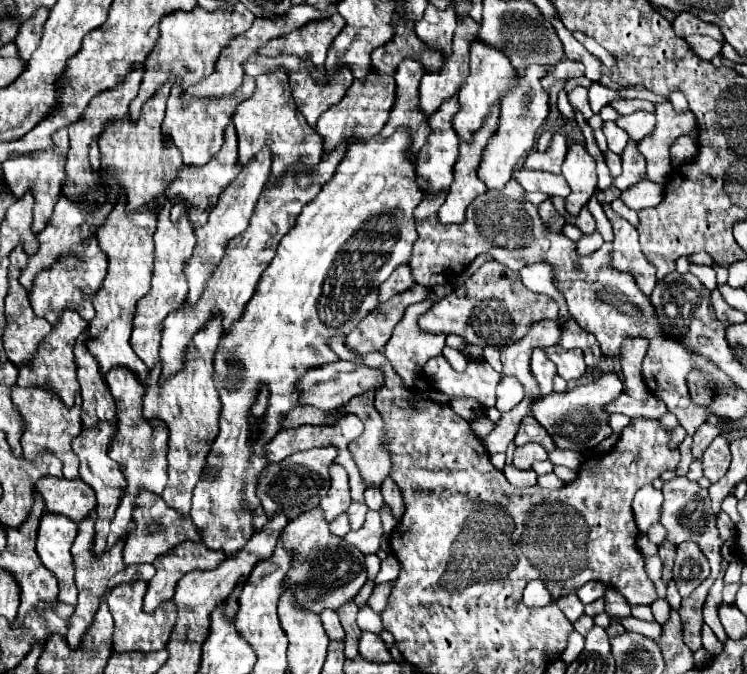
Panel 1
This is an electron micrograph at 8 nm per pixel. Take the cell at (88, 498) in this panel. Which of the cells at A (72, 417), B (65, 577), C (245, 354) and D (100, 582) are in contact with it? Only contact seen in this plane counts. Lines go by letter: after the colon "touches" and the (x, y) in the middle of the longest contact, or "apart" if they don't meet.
A: touches (70, 478)
B: touches (61, 515)
C: apart
D: touches (86, 517)

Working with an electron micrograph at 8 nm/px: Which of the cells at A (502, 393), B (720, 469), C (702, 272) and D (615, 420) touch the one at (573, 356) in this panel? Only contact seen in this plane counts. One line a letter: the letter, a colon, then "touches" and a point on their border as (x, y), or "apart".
A: apart
B: apart
C: apart
D: apart

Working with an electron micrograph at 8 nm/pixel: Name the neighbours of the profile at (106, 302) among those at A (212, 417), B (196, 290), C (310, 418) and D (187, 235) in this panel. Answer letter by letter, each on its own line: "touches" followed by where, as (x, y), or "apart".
A: touches (148, 378)
B: apart
C: apart
D: touches (144, 296)

